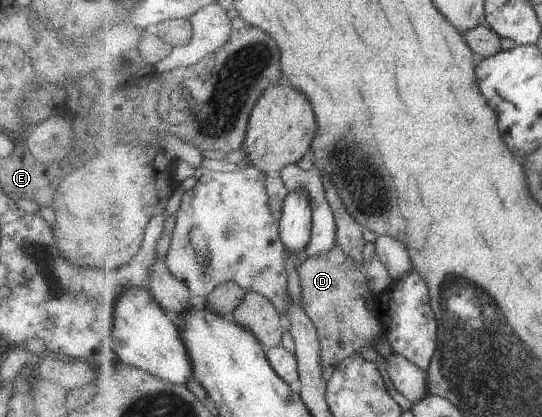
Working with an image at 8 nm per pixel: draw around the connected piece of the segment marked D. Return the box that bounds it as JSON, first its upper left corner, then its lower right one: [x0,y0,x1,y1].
[297,245,386,367]

